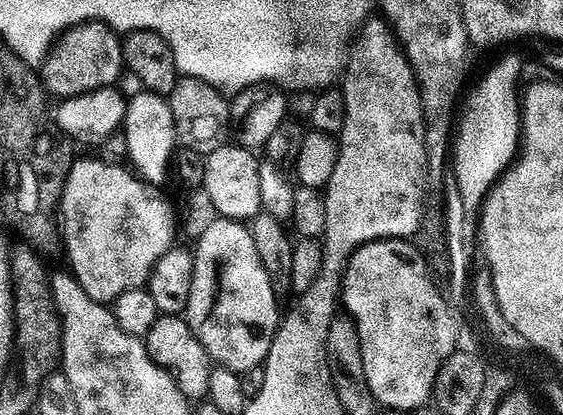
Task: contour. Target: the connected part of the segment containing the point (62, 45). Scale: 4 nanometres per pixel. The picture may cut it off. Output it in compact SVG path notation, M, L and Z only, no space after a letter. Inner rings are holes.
M82 22L65 30L49 50L42 63L42 85L56 100L73 98L103 86L116 86L120 71L124 69L124 57L117 31L104 22Z

